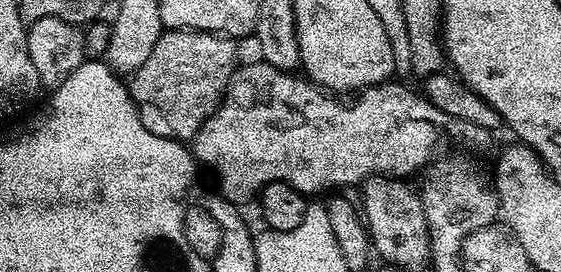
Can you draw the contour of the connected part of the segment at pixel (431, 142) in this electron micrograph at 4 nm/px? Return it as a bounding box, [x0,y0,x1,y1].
[192,62,492,206]

